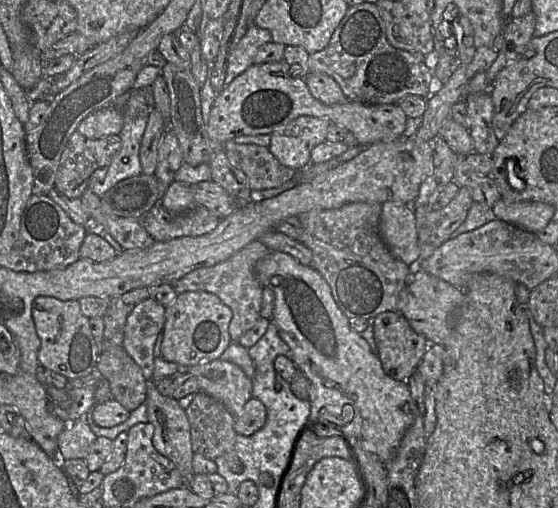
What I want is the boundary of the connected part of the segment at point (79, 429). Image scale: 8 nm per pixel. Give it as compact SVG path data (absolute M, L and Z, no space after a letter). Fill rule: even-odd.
M84 420L67 422L67 427L58 436L58 452L64 460L85 459L97 436L92 432L90 426Z

